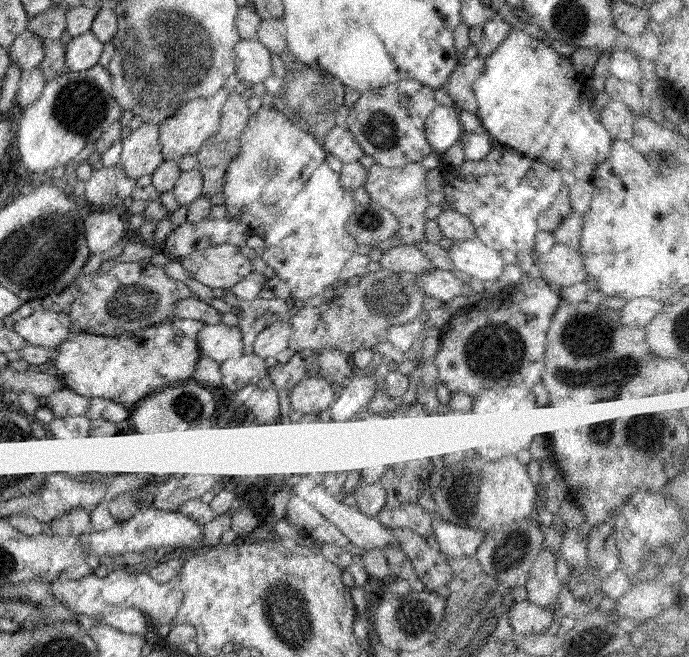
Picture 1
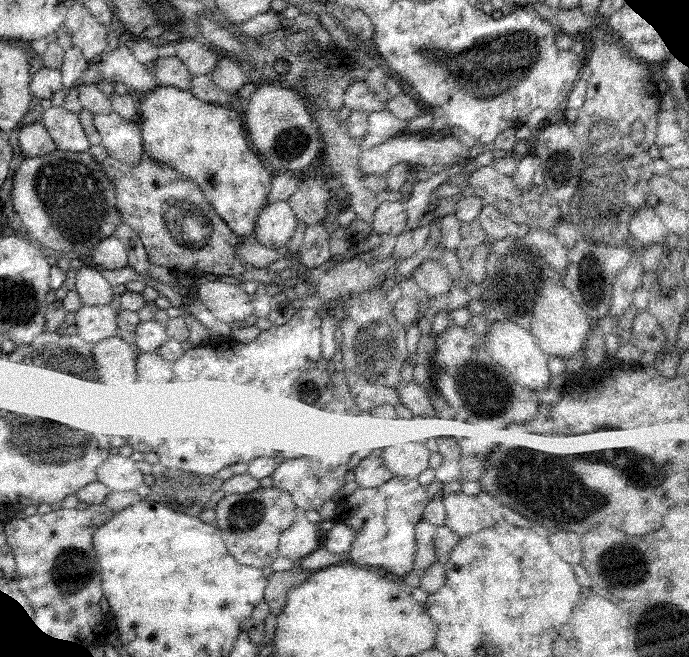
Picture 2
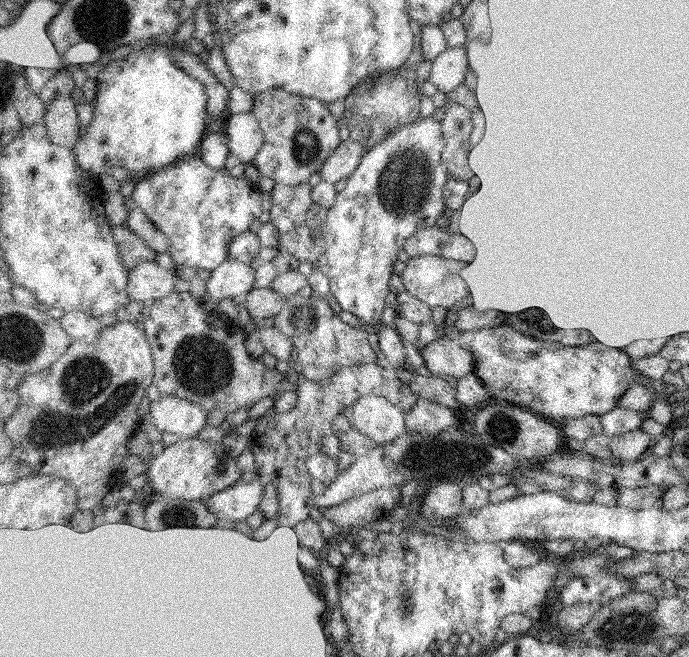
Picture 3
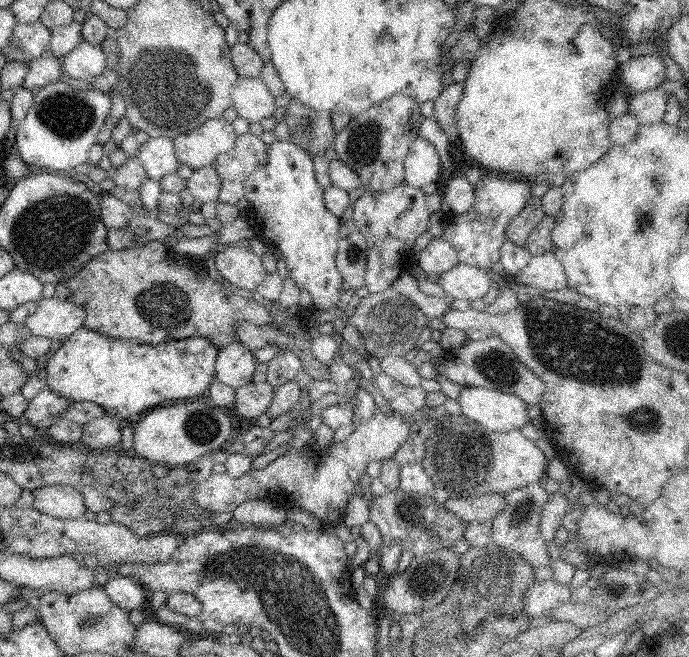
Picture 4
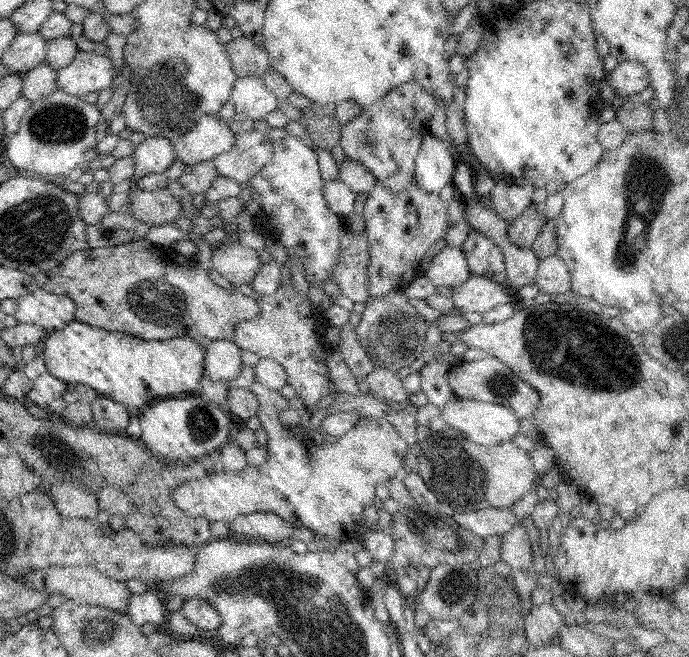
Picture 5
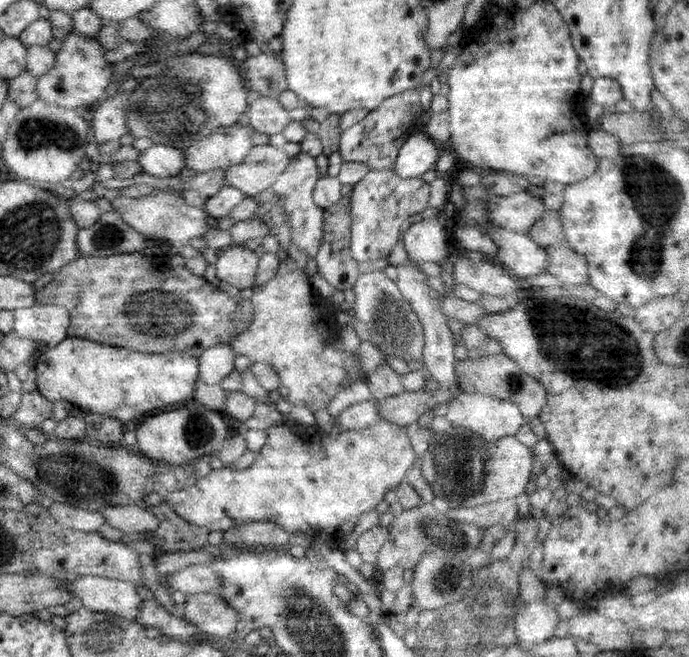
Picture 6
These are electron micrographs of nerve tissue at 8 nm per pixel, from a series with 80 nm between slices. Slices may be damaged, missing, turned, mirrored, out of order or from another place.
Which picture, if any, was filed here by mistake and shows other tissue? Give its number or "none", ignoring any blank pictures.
none

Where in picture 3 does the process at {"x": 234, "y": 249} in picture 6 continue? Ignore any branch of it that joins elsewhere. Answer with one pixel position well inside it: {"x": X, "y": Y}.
{"x": 437, "y": 283}

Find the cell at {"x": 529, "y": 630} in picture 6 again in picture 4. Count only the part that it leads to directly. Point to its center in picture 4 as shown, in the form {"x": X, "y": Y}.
{"x": 540, "y": 599}

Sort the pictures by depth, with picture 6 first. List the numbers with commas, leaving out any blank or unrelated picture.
6, 5, 4, 2, 1, 3

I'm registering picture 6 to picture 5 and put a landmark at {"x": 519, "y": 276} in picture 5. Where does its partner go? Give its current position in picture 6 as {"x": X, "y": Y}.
{"x": 517, "y": 260}

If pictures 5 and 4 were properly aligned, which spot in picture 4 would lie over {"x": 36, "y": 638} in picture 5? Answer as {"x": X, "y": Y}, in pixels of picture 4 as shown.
{"x": 31, "y": 627}

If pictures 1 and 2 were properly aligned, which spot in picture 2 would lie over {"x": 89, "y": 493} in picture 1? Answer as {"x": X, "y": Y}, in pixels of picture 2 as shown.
{"x": 226, "y": 36}

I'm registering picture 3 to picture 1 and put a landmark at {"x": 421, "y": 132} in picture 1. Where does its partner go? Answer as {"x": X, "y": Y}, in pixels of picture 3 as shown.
{"x": 269, "y": 144}

